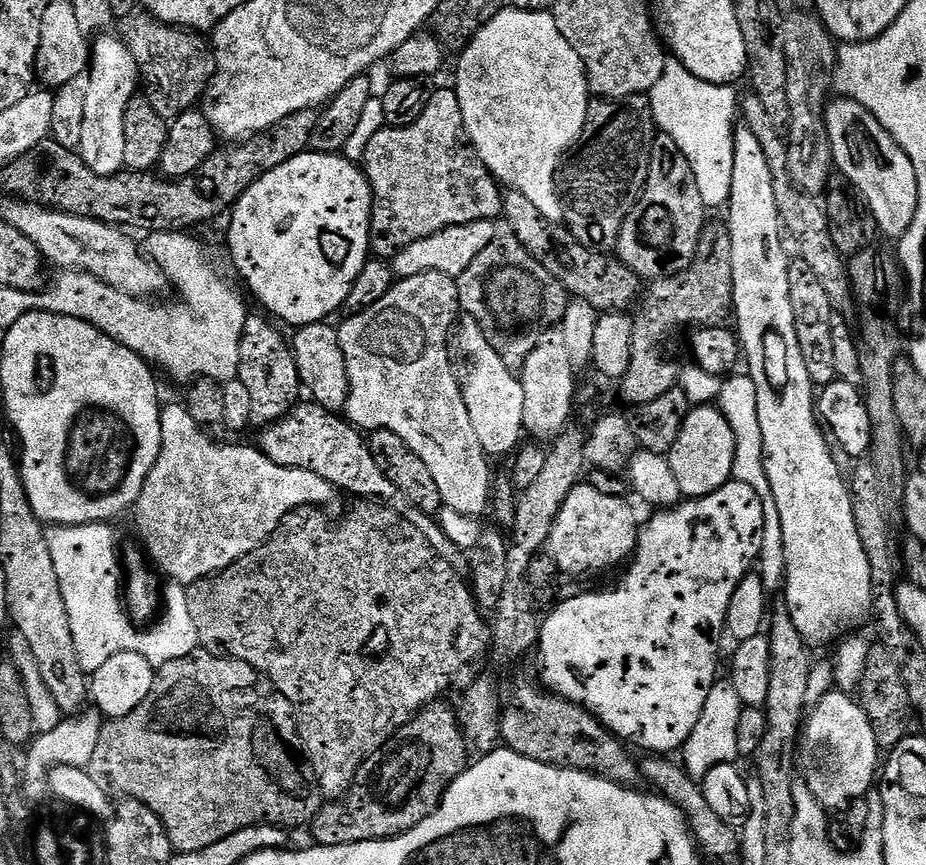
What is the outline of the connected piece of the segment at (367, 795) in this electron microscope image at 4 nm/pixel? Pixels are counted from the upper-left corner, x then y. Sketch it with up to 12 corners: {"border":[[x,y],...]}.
{"border":[[433,702],[312,819],[322,848],[418,826],[469,767]]}

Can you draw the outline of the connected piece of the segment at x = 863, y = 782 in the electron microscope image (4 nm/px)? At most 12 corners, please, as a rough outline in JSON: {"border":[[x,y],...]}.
{"border":[[849,693],[807,713],[798,772],[826,809],[878,780],[882,749]]}

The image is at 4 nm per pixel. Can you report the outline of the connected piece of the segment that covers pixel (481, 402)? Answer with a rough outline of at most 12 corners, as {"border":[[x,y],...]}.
{"border":[[474,318],[458,320],[462,384],[489,457],[521,447],[526,394]]}

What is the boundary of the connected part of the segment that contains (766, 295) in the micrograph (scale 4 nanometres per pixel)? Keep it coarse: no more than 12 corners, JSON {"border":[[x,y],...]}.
{"border":[[735,129],[734,331],[809,649],[869,623],[870,562],[798,350],[774,180]]}

